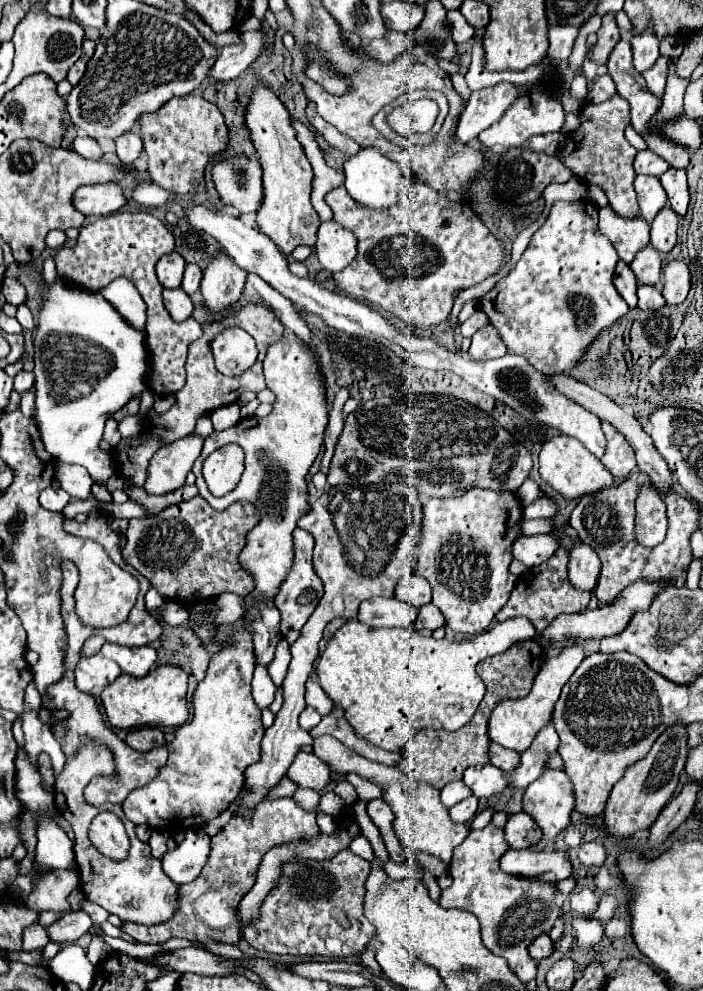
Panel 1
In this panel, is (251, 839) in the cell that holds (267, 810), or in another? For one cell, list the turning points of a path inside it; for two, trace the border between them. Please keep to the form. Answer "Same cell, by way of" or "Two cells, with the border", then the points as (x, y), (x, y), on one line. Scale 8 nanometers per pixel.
Same cell, by way of (261, 824)

